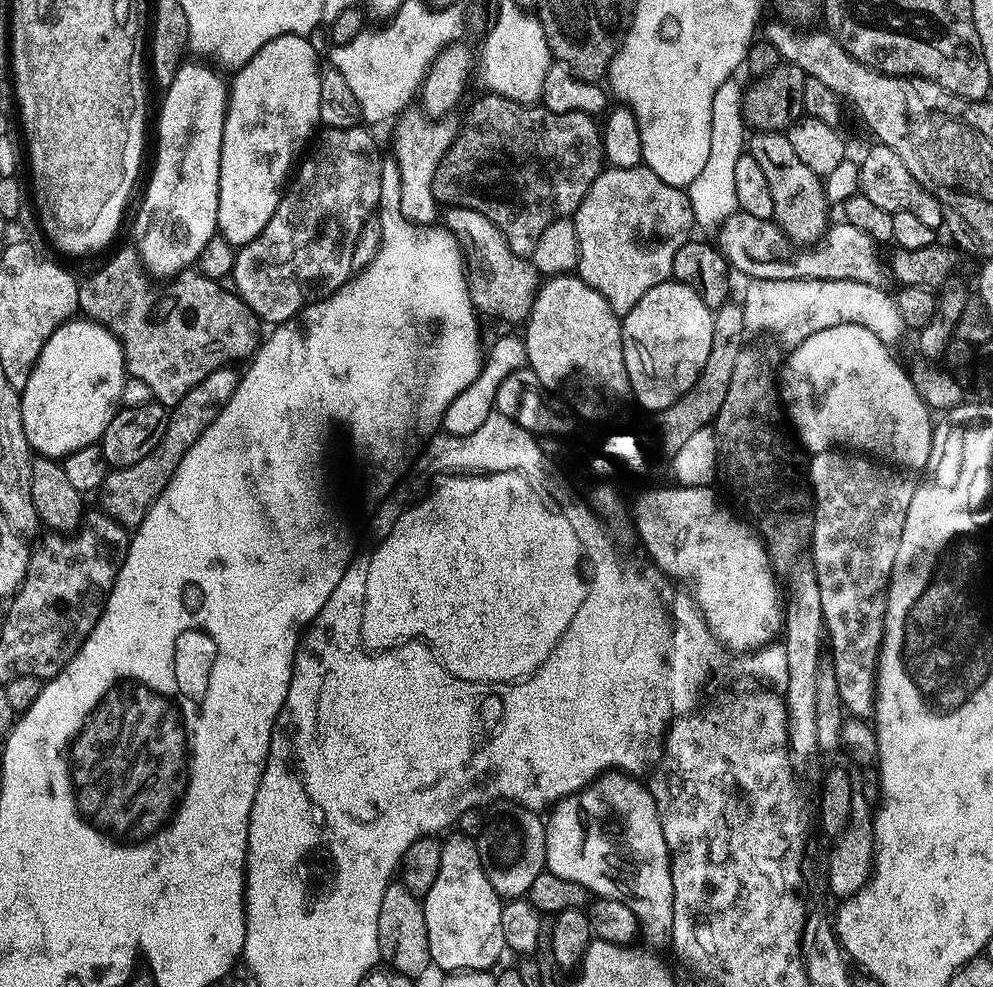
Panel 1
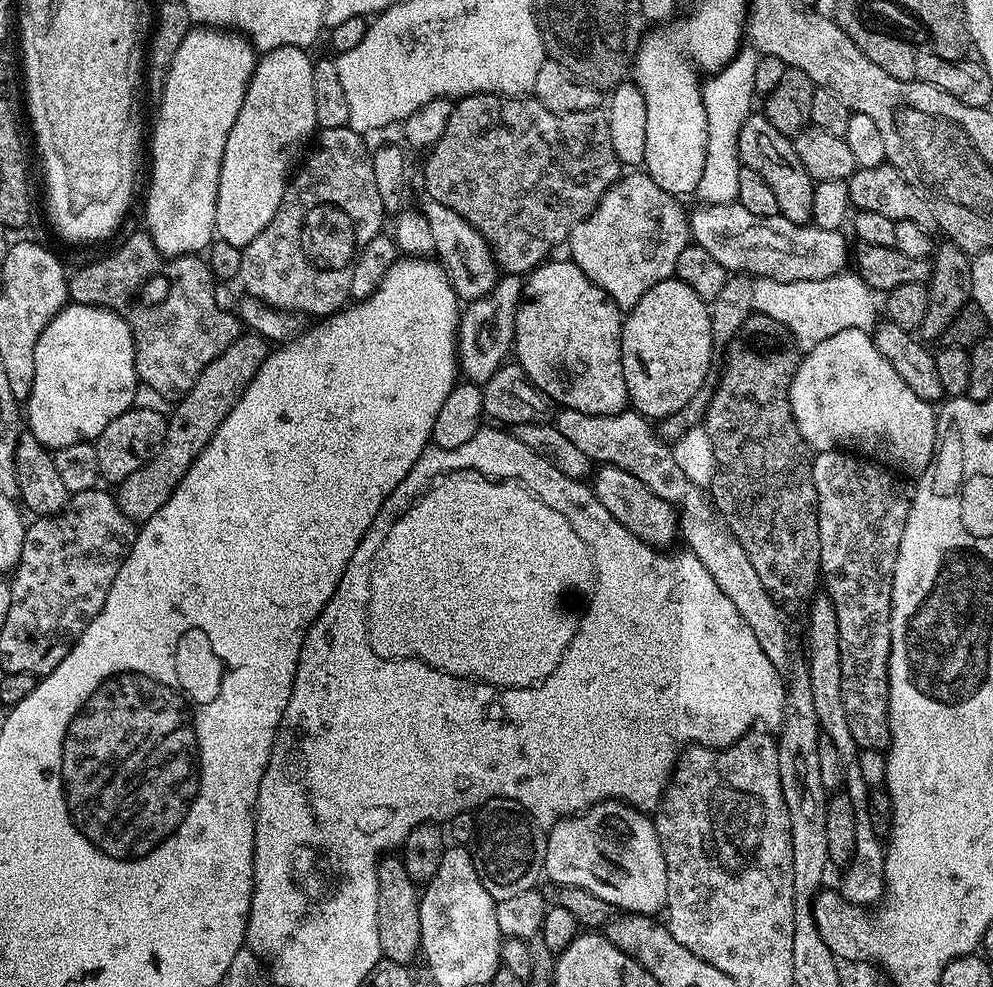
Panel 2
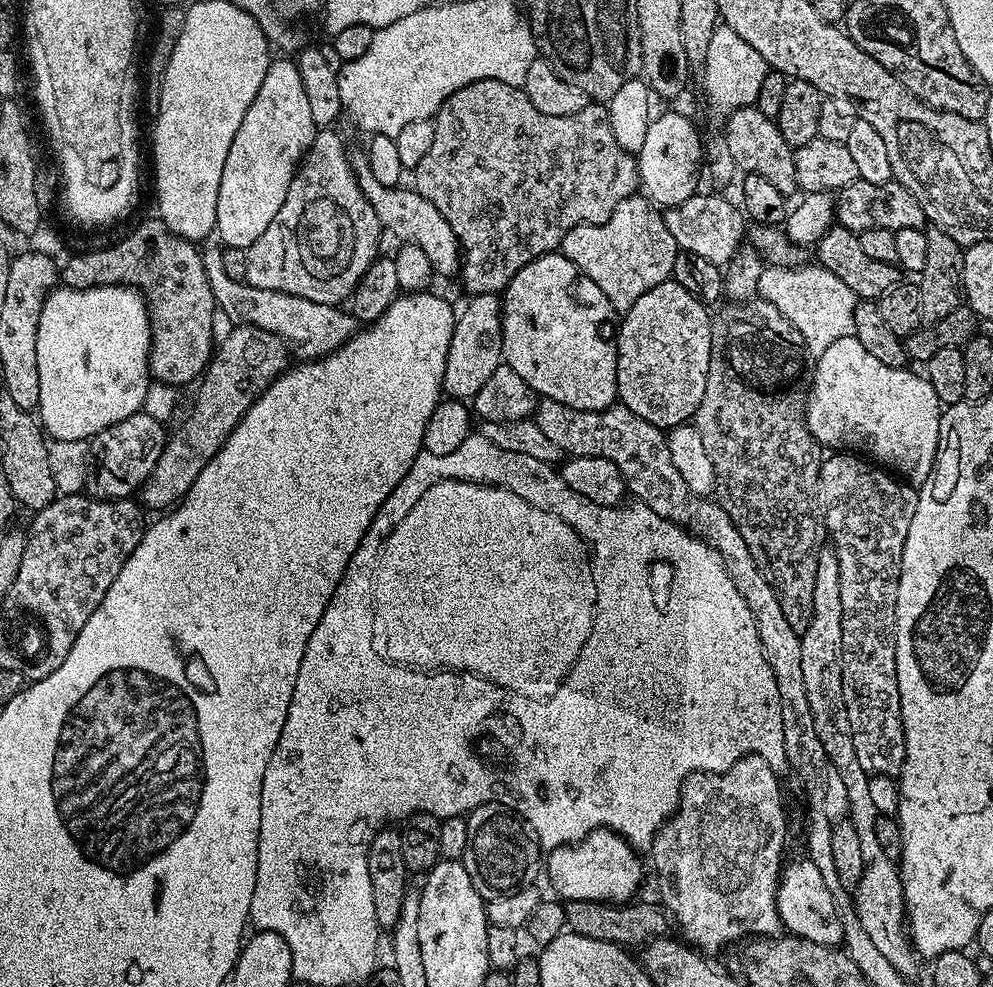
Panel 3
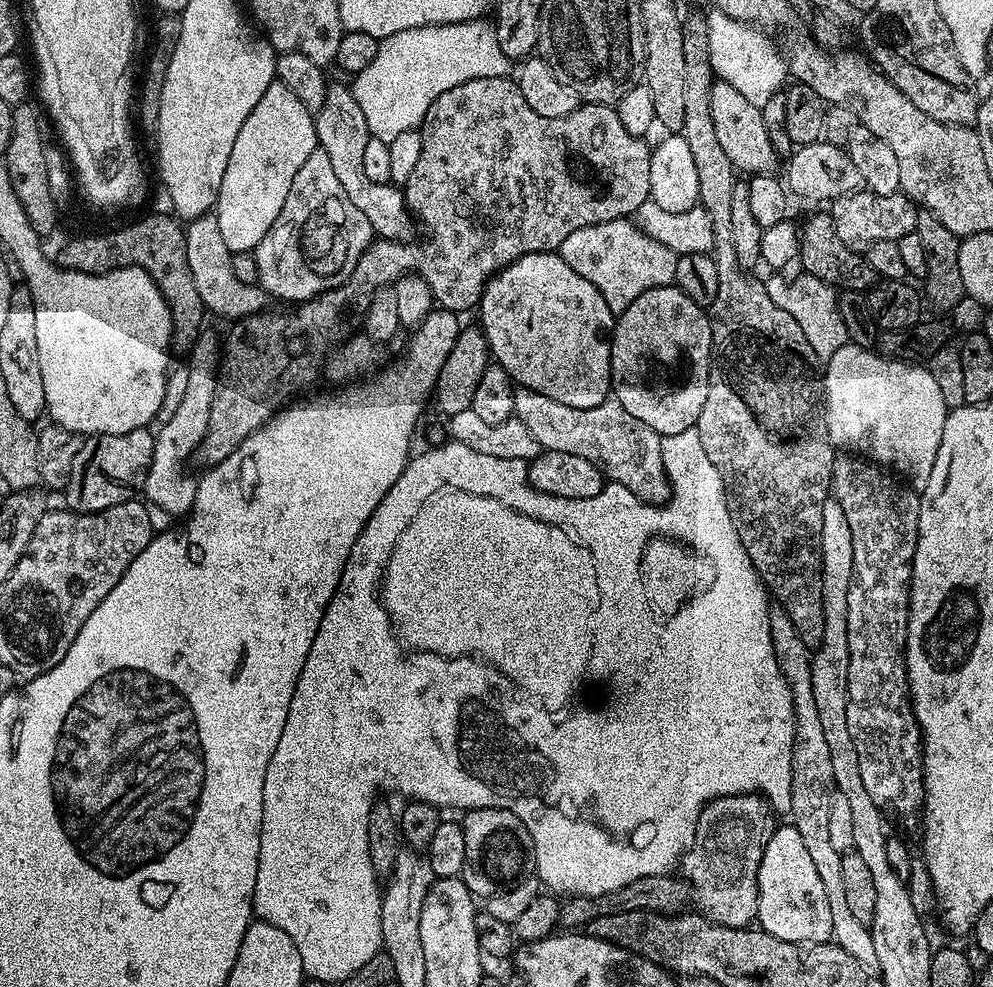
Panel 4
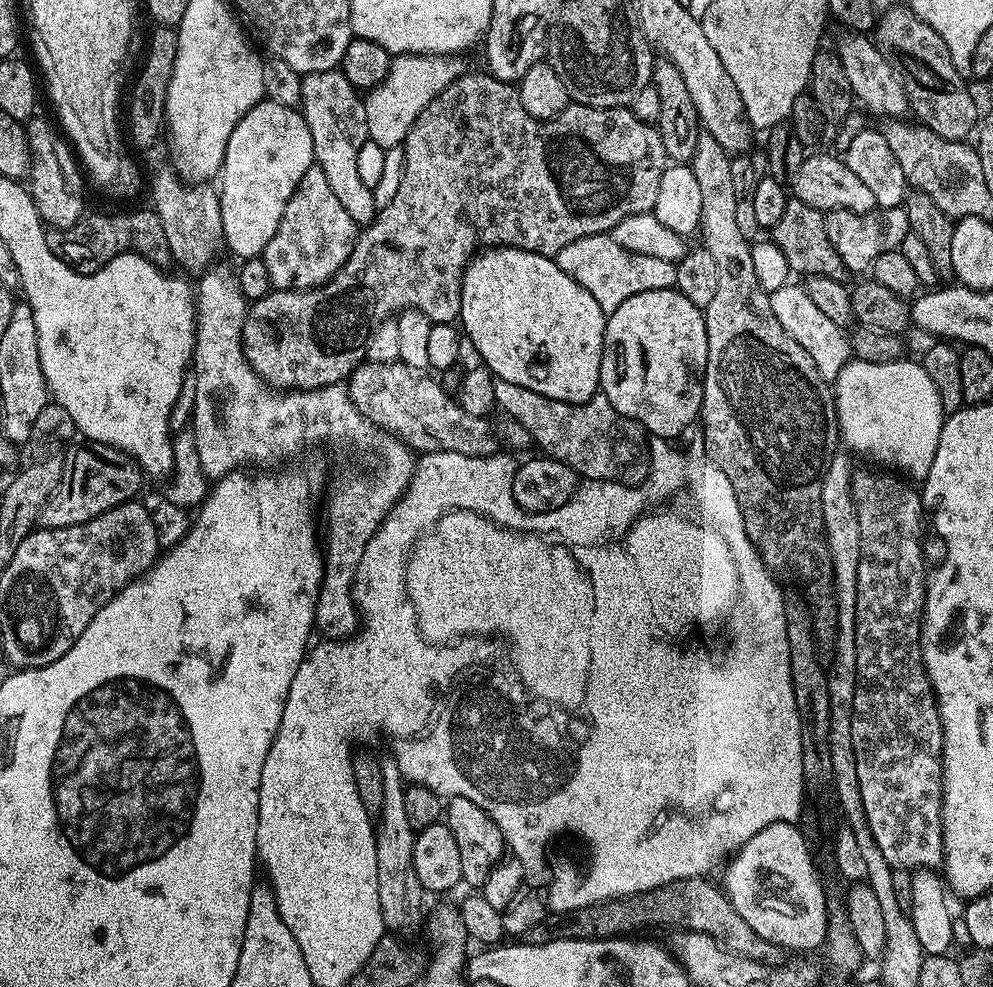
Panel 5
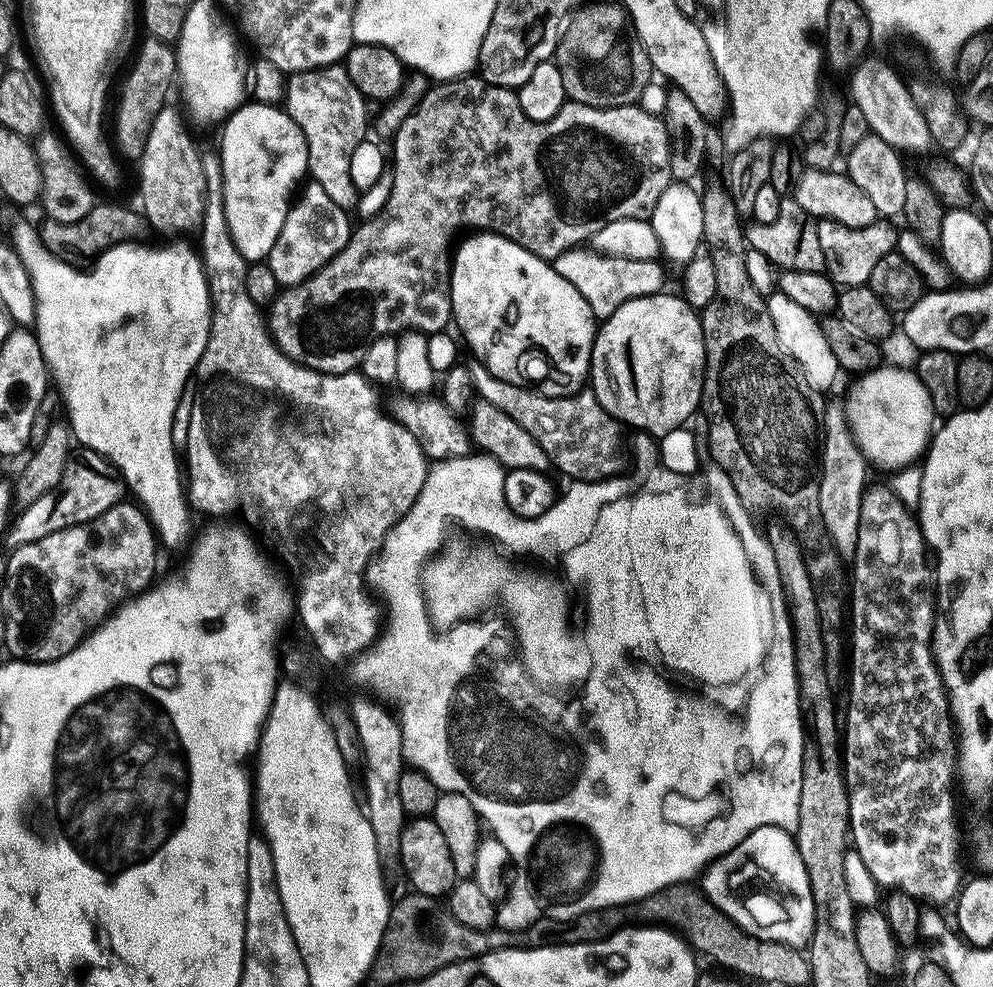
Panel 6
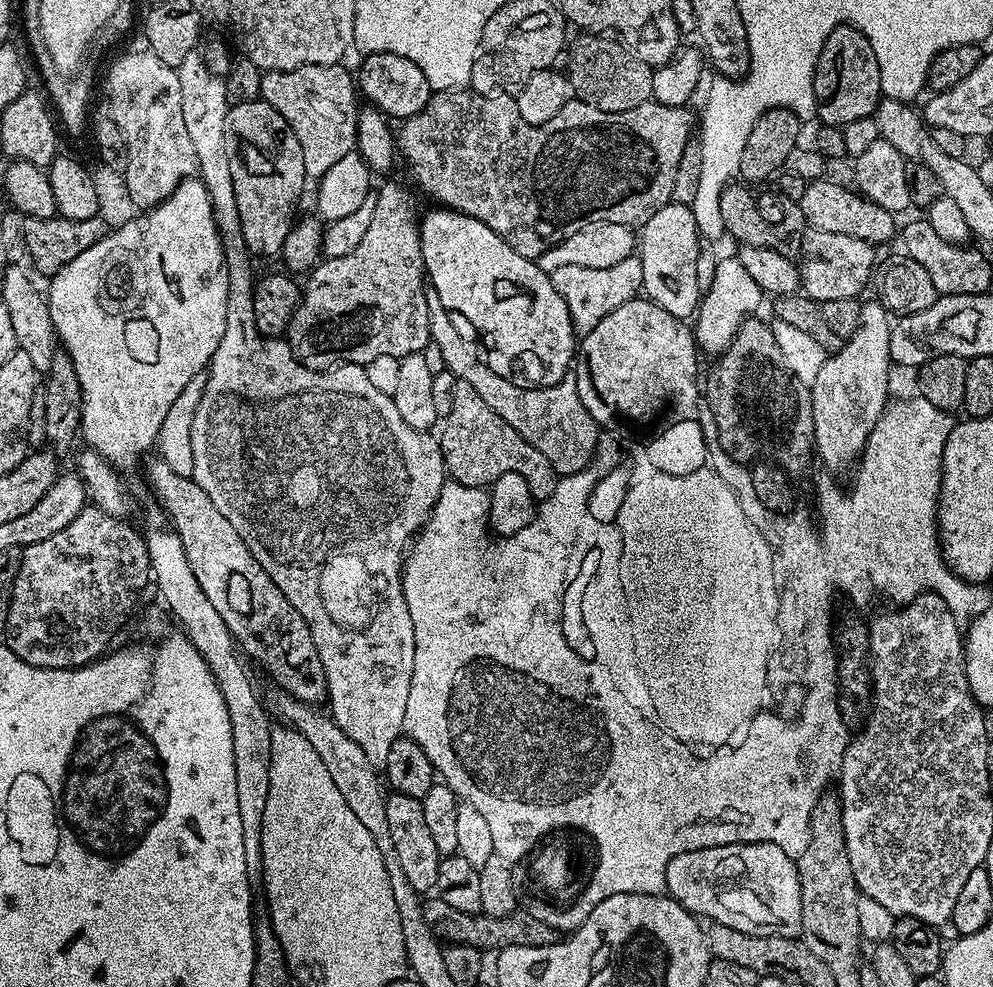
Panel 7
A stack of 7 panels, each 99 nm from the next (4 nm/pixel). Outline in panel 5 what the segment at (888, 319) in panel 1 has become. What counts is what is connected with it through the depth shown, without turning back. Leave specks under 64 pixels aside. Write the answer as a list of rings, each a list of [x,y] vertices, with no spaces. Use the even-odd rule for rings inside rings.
[[[789,282],[780,288],[771,289],[770,295],[774,318],[778,318],[786,334],[790,334],[790,338],[794,338],[794,342],[798,342],[798,346],[802,346],[806,354],[810,354],[810,362],[814,362],[821,380],[835,382],[850,359],[850,342],[845,329],[830,322],[830,318],[826,318],[826,314],[822,314],[822,310],[814,306],[814,298],[810,298],[807,287],[800,285],[799,288],[795,282]]]

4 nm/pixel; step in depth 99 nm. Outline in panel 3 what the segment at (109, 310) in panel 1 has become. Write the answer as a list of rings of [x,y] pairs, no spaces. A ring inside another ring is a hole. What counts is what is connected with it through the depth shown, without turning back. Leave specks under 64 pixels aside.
[[[159,218],[144,220],[129,236],[109,248],[69,255],[58,276],[66,288],[135,288],[148,309],[152,345],[148,370],[153,381],[180,386],[199,381],[214,351],[211,334],[217,308],[203,268],[202,252],[193,241],[175,236]]]

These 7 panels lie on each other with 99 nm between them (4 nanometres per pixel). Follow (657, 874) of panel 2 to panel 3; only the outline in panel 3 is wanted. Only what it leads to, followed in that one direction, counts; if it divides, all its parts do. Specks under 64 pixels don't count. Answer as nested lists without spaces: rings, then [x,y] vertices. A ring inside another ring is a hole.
[[[605,827],[597,828],[585,840],[578,840],[562,848],[553,848],[546,856],[546,876],[554,883],[572,884],[584,880],[580,888],[589,900],[624,902],[640,884],[644,868],[640,865],[637,849],[618,832]]]

